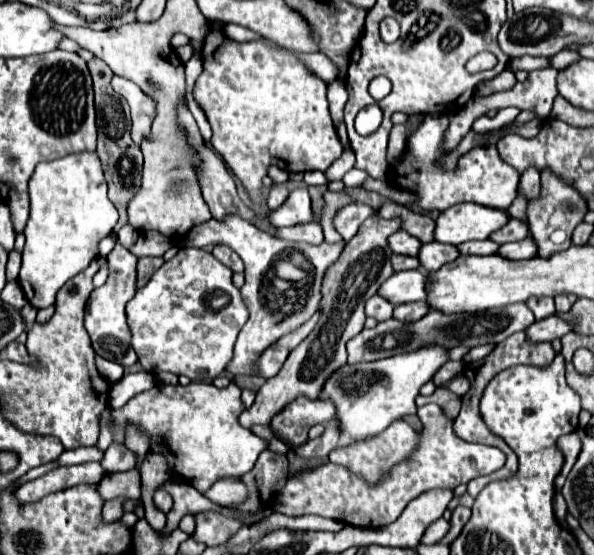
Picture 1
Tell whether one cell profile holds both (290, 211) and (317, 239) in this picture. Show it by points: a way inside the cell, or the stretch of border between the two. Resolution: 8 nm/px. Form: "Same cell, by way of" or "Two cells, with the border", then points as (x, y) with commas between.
Two cells, with the border (277, 228), (292, 227), (302, 225), (305, 223), (314, 222)

